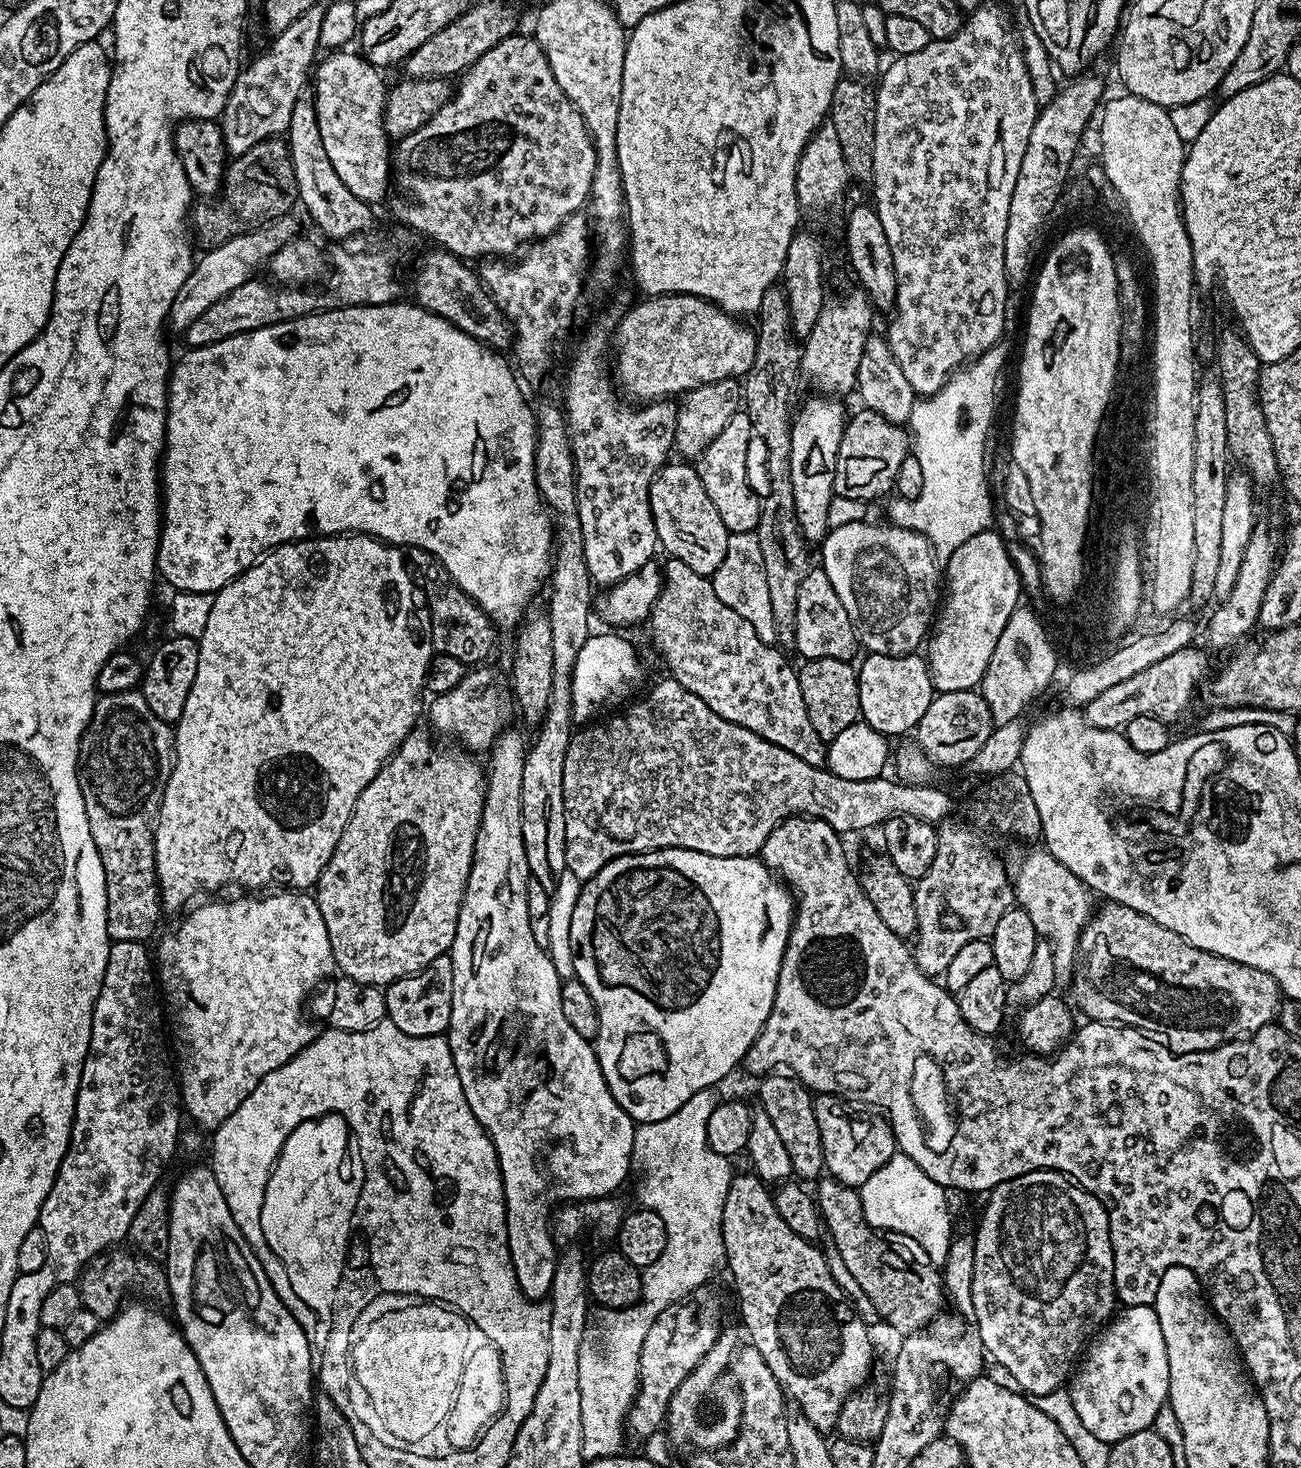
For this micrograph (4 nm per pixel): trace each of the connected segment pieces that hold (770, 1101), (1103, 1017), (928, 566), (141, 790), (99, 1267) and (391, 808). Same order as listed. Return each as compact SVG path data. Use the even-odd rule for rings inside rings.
M768 1074L759 1081L759 1084L761 1083L759 1107L764 1108L770 1122L774 1122L782 1147L790 1156L792 1176L804 1182L812 1179L815 1181L825 1171L825 1167L822 1134L818 1130L818 1118L814 1114L813 1093L791 1074L776 1075L780 1074Z
M1111 902L1101 905L1080 933L1078 963L1074 968L1077 977L1080 975L1088 980L1088 984L1077 986L1075 1004L1077 1009L1080 1007L1085 1012L1088 1020L1138 1028L1160 1039L1172 1052L1205 1052L1232 1040L1247 1038L1277 1019L1282 993L1270 974L1242 966L1242 962L1210 954L1186 942L1174 934L1174 930L1158 926L1158 922L1146 914L1130 910L1130 906Z
M867 519L858 522L850 522L846 526L838 526L831 529L828 535L822 541L824 547L824 561L822 567L826 578L830 578L830 586L834 586L834 594L838 594L838 598L842 601L842 606L846 606L846 614L850 614L850 622L856 631L856 639L859 647L868 654L886 654L887 656L910 656L917 651L916 648L925 643L926 637L929 635L930 629L934 624L934 613L938 608L938 601L942 596L942 568L938 563L938 557L932 551L932 543L920 532L912 532L909 528L898 528L893 526L885 526L879 528L876 524L868 524Z
M143 691L109 692L94 706L92 720L80 743L80 789L90 818L90 838L98 846L102 870L106 870L106 926L109 941L148 942L162 917L160 887L156 881L154 834L162 794L170 778L174 755L174 728L146 706Z
M113 1246L106 1252L99 1252L78 1277L81 1305L101 1322L107 1322L120 1311L127 1292L133 1292L136 1295L133 1297L144 1302L167 1301L168 1273L156 1264L159 1263L153 1257L141 1256L124 1246Z
M414 730L411 732L404 741L397 746L396 753L382 766L382 770L378 770L378 774L370 782L370 786L366 786L366 790L362 790L362 794L358 798L358 802L354 806L354 810L350 814L350 822L346 826L346 830L342 830L342 838L338 838L338 846L334 846L334 854L330 858L330 862L326 862L326 866L322 870L320 880L314 886L314 895L318 902L318 910L322 910L322 922L326 922L326 934L330 934L330 950L332 951L332 959L335 967L340 968L345 977L349 980L356 980L359 984L375 984L377 986L387 986L393 984L395 980L401 980L404 976L412 976L416 972L421 972L427 964L434 962L434 958L445 955L451 949L454 942L454 934L456 933L456 927L458 926L458 914L460 913L460 907L462 906L462 898L464 897L464 891L466 890L466 882L470 878L470 866L472 865L472 859L474 858L474 842L478 838L478 826L482 822L482 810L484 809L484 785L486 783L486 768L483 763L480 764L475 755L472 752L465 750L459 743L456 742L441 742L439 739L434 738L431 731Z

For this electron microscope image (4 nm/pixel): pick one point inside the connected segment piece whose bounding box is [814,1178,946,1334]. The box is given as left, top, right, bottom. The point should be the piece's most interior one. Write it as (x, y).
(907, 1293)

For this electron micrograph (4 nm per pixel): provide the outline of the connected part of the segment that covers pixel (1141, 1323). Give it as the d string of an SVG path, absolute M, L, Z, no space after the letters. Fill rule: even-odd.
M1124 1306L1119 1309L1118 1316L1124 1320L1124 1324L1120 1324L1119 1319L1116 1318L1109 1320L1106 1330L1101 1331L1098 1338L1091 1341L1092 1356L1085 1355L1084 1365L1082 1365L1082 1360L1074 1372L1074 1380L1076 1376L1074 1399L1078 1418L1082 1418L1086 1430L1090 1430L1094 1438L1110 1446L1118 1443L1124 1436L1138 1434L1140 1428L1152 1428L1158 1419L1158 1413L1166 1406L1166 1389L1170 1386L1170 1366L1164 1354L1162 1326L1156 1324L1155 1307L1129 1308Z

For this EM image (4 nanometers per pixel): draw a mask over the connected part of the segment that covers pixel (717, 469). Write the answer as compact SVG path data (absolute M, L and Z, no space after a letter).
M741 410L730 418L726 430L706 446L694 464L702 478L702 486L706 486L706 494L710 494L710 502L714 502L714 510L718 510L718 518L722 518L729 533L755 532L760 521L762 500L758 492L756 496L755 490L748 485L748 447L751 444L754 444L752 423L747 411Z

